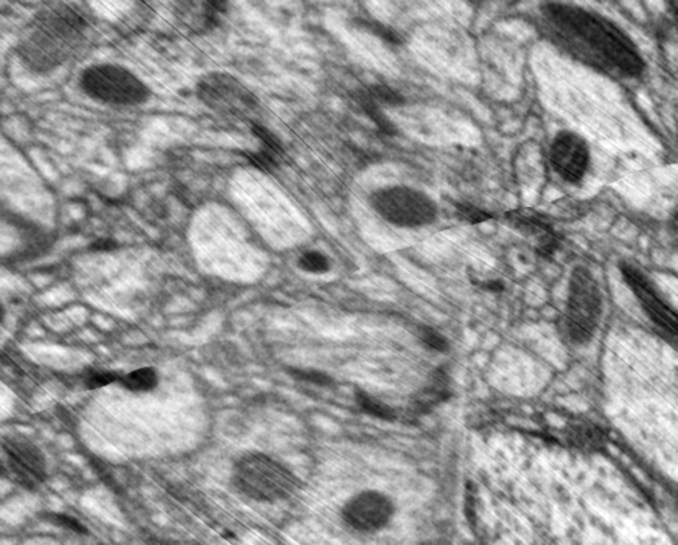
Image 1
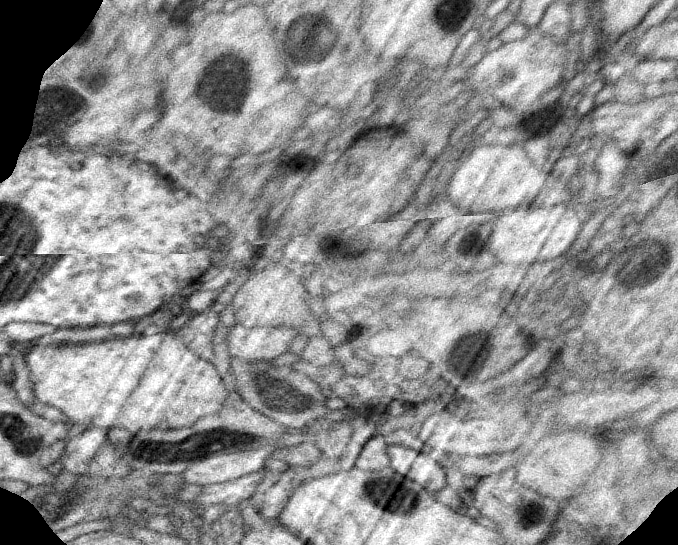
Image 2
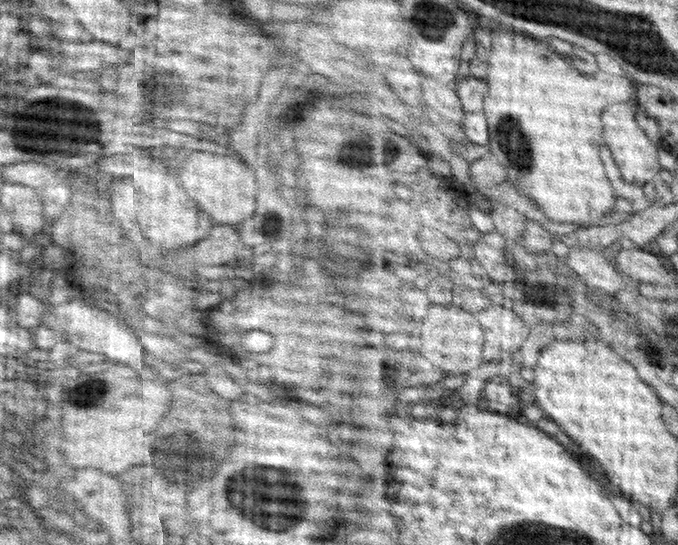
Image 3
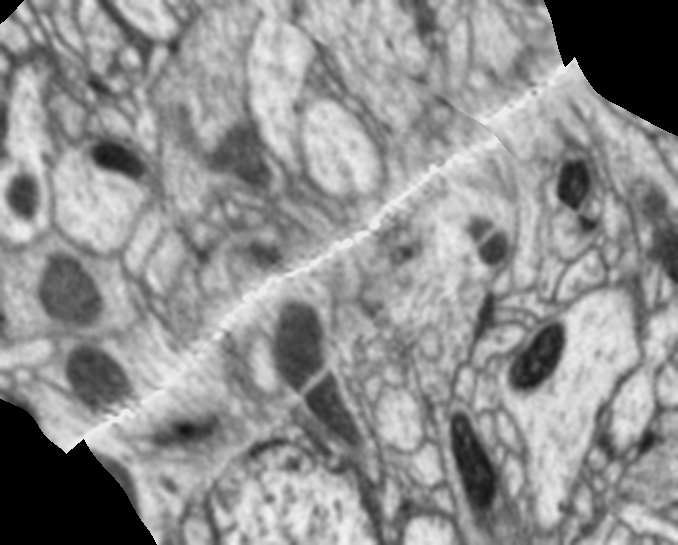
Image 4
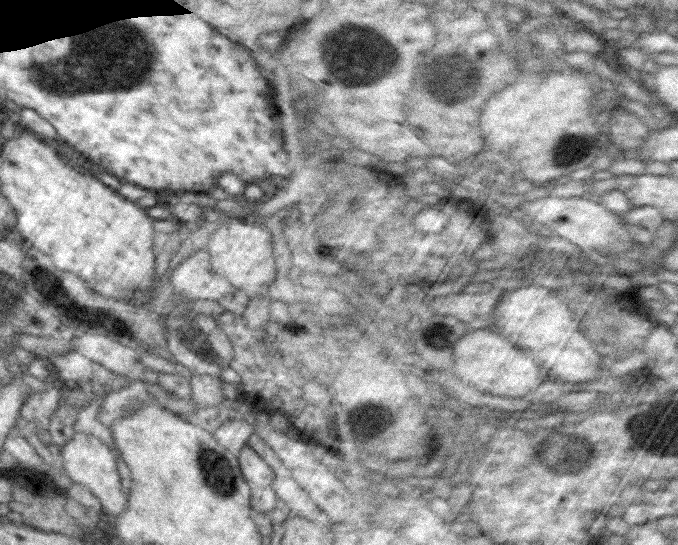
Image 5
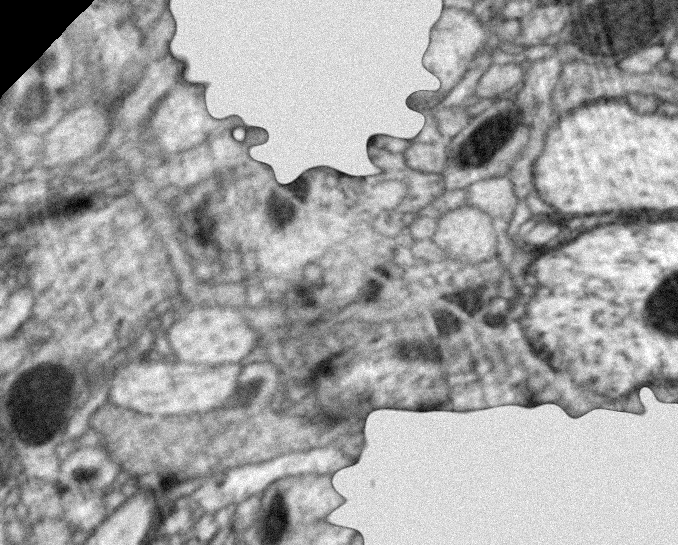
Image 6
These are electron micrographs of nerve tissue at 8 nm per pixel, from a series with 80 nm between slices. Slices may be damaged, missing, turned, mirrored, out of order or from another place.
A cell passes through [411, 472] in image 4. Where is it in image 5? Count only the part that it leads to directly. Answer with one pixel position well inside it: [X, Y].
[193, 277]

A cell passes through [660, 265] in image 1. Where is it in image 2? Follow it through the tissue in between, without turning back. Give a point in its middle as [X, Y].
[229, 494]

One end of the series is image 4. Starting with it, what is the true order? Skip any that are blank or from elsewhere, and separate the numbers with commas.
4, 6, 3, 5, 2, 1

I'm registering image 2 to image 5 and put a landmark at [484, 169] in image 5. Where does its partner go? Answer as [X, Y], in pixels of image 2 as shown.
[397, 88]

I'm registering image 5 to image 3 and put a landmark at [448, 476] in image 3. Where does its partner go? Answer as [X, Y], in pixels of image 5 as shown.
[218, 122]

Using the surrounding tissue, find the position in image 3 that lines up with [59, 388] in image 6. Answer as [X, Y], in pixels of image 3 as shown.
[74, 134]

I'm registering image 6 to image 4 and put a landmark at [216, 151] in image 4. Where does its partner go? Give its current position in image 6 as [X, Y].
[243, 423]

